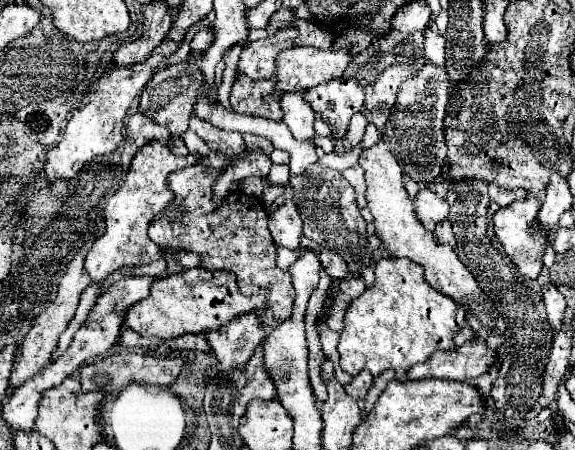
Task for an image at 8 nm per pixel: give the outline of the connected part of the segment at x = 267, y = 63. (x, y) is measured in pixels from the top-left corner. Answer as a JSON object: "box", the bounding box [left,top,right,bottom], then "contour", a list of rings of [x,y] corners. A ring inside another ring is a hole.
{"box":[238,27,298,79],"contour":[[[286,27],[276,35],[260,41],[252,41],[240,55],[238,69],[250,79],[272,79],[276,73],[276,57],[280,51],[294,47],[298,29]]]}

